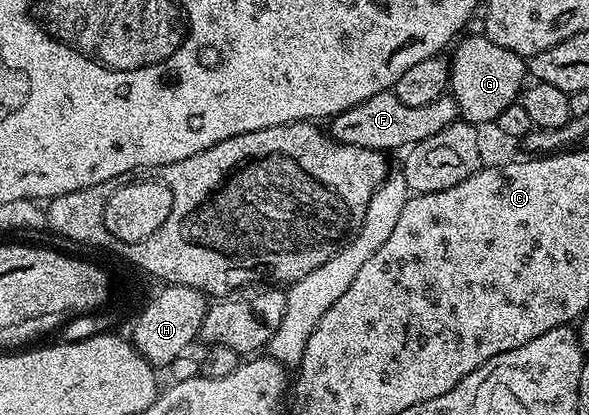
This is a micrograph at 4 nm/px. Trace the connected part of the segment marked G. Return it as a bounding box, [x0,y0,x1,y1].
[449,32,529,124]

